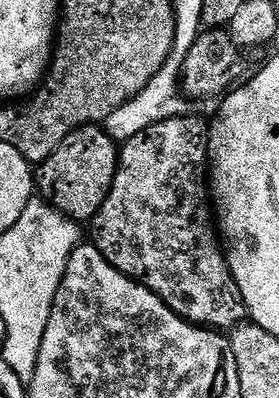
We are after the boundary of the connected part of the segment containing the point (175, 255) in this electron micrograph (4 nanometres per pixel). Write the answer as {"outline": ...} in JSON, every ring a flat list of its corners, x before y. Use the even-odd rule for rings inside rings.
{"outline":[[195,116,163,120,126,140,117,156,113,183,92,223,91,242,115,269,146,286,179,317,197,326,229,332,246,321,247,311,215,229,211,194,207,189,208,161,207,122]]}

